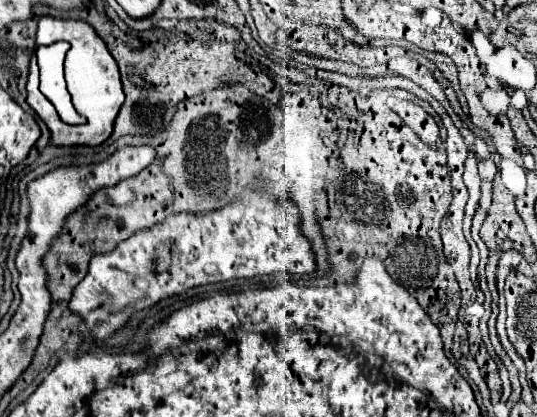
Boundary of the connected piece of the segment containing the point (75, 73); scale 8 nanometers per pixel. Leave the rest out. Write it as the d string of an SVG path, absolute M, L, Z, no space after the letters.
M42 17L38 23L36 43L38 45L52 45L56 41L68 41L72 47L68 51L68 66L64 66L64 75L67 88L72 91L74 107L80 115L84 115L88 121L84 125L68 125L60 119L54 105L50 105L48 99L42 99L42 93L38 91L38 67L30 65L30 77L28 77L28 105L36 111L36 115L46 123L46 127L52 133L52 145L58 147L74 147L74 145L90 145L98 147L102 145L110 135L114 127L114 119L120 111L120 105L124 103L124 91L120 81L118 65L114 63L114 57L110 55L108 47L94 35L94 29L88 23L72 21L72 19L54 19L54 17Z

